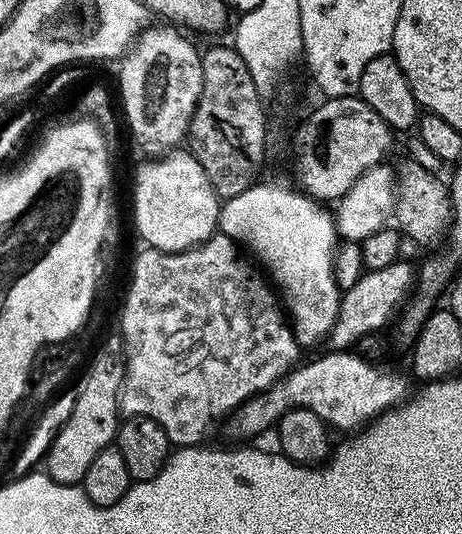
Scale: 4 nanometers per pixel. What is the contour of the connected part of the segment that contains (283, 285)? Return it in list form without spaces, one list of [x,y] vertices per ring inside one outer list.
[[[263,182],[251,184],[246,190],[242,190],[242,194],[221,203],[218,228],[223,235],[235,240],[257,261],[260,259],[268,267],[267,275],[282,297],[286,315],[293,332],[296,333],[296,343],[307,346],[307,344],[316,344],[319,340],[321,343],[332,331],[334,322],[338,318],[342,290],[336,285],[336,275],[332,265],[332,258],[336,255],[338,233],[333,213],[329,209],[327,212],[324,209],[327,207],[321,201],[312,199],[295,187],[292,188],[287,188],[284,184],[263,184]]]

